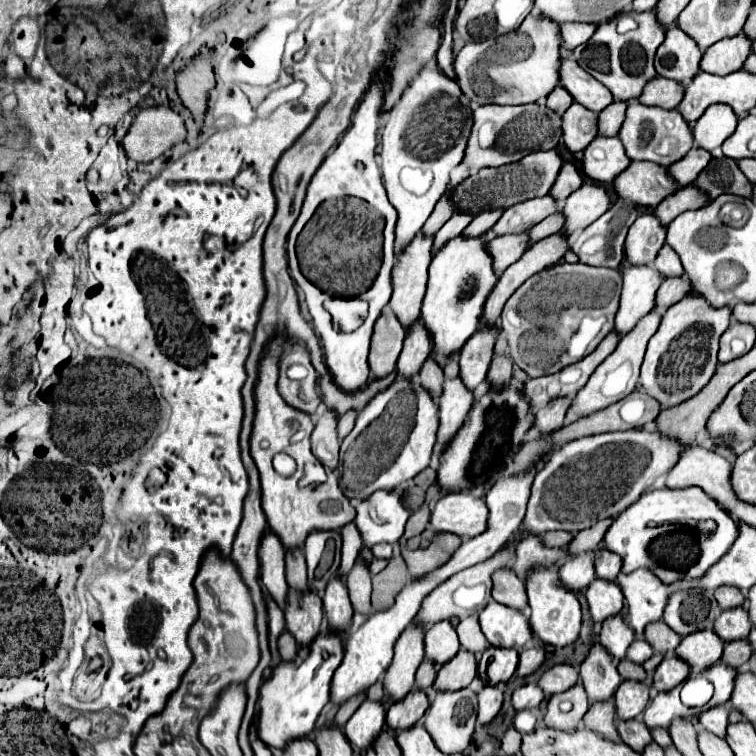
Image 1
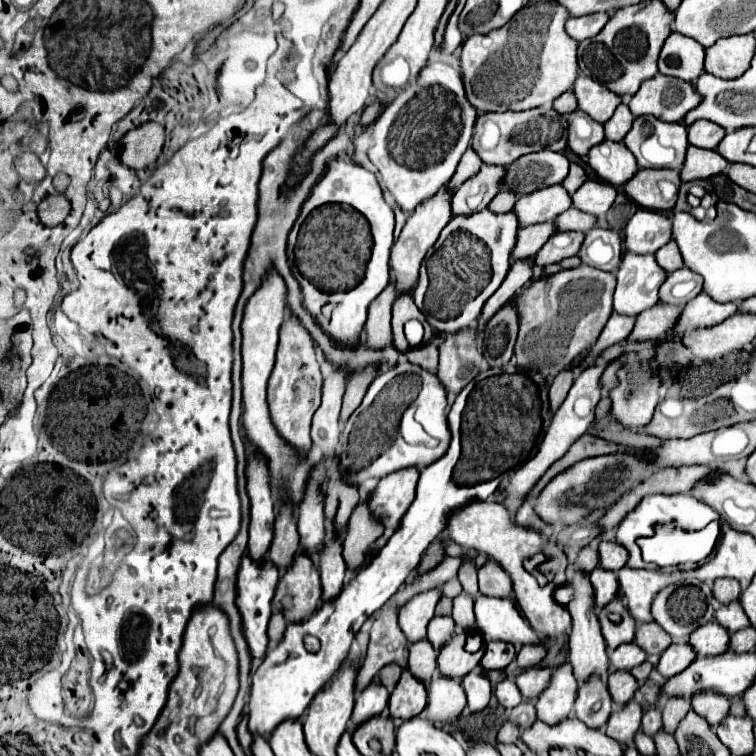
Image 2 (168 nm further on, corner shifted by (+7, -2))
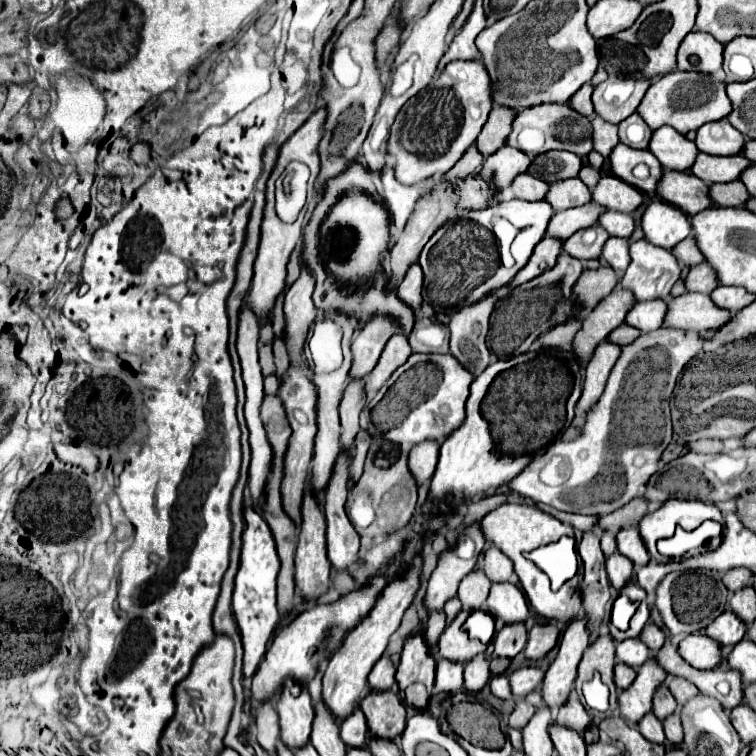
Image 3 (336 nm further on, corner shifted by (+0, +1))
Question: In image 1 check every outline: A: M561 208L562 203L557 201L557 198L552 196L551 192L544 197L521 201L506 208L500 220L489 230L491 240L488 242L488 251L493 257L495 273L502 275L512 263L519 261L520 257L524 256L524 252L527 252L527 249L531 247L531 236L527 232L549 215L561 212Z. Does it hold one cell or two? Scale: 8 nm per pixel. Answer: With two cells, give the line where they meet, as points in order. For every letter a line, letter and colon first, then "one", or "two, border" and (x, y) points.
A: two, border (526, 232), (502, 234), (491, 238)

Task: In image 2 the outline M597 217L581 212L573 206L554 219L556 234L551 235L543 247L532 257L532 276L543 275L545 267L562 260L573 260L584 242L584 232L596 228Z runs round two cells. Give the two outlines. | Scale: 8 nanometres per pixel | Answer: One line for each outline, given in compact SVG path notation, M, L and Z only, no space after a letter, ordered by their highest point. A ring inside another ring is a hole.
M573 206L569 210L557 215L554 219L556 231L588 232L596 228L597 217L581 212Z
M556 231L551 235L543 247L532 257L532 276L537 278L543 275L545 267L562 260L573 260L579 254L584 242L584 232Z

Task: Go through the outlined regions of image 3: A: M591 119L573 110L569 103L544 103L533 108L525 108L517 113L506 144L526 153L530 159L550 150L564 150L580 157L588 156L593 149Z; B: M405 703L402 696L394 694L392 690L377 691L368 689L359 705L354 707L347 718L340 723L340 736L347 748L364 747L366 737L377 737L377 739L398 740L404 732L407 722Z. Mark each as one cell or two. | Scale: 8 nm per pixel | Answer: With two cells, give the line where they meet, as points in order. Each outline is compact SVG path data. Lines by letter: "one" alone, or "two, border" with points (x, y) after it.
A: one
B: two, border (358, 705), (364, 715), (370, 734)

